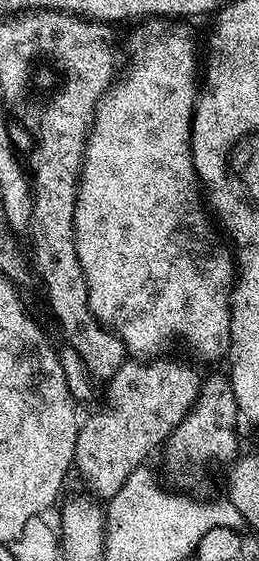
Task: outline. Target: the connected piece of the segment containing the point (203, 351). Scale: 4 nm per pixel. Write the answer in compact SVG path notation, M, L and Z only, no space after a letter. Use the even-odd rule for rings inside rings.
M149 18L137 25L140 27L128 38L128 63L125 66L123 63L118 80L113 81L96 106L96 115L84 149L84 163L80 169L80 183L74 204L76 247L86 280L90 310L102 325L111 328L124 341L129 355L140 360L151 360L163 355L167 351L164 349L175 340L177 334L198 357L223 359L227 355L230 344L230 316L232 315L230 291L234 285L234 254L229 243L222 237L217 223L210 217L200 179L196 176L192 159L192 114L196 110L198 97L196 42L186 27L175 26L174 23L175 21L172 20Z

